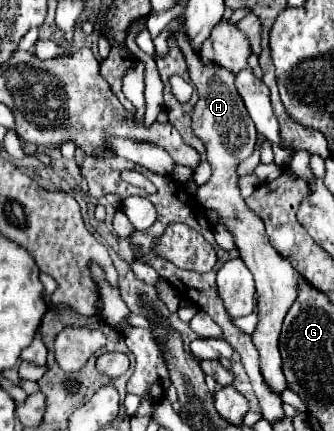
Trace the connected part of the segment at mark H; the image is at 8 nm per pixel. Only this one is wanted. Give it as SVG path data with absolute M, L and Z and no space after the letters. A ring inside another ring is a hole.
M180 27L180 31L172 33L172 37L176 37L178 45L182 47L186 63L188 63L190 79L194 81L194 85L198 89L198 103L192 113L192 129L204 141L206 157L212 167L212 177L206 185L198 187L196 199L206 209L216 209L220 213L220 223L226 225L234 233L236 247L240 251L240 259L246 263L246 267L254 275L256 295L258 295L258 299L256 299L258 301L258 323L252 333L252 343L260 351L260 373L264 375L264 383L268 383L268 387L272 387L272 391L276 391L280 395L286 389L286 379L282 373L278 335L280 335L280 327L286 317L286 311L290 309L290 305L294 303L294 299L298 295L296 283L298 283L298 279L302 279L302 275L296 273L296 269L292 269L292 265L280 253L276 253L276 249L268 241L262 219L258 215L254 215L246 207L244 199L240 197L236 167L240 161L244 161L246 157L250 157L254 153L254 147L258 141L258 131L256 131L252 119L248 119L248 111L234 87L234 75L230 71L224 71L218 65L204 65L200 61L200 55L196 55L192 51L182 27Z

